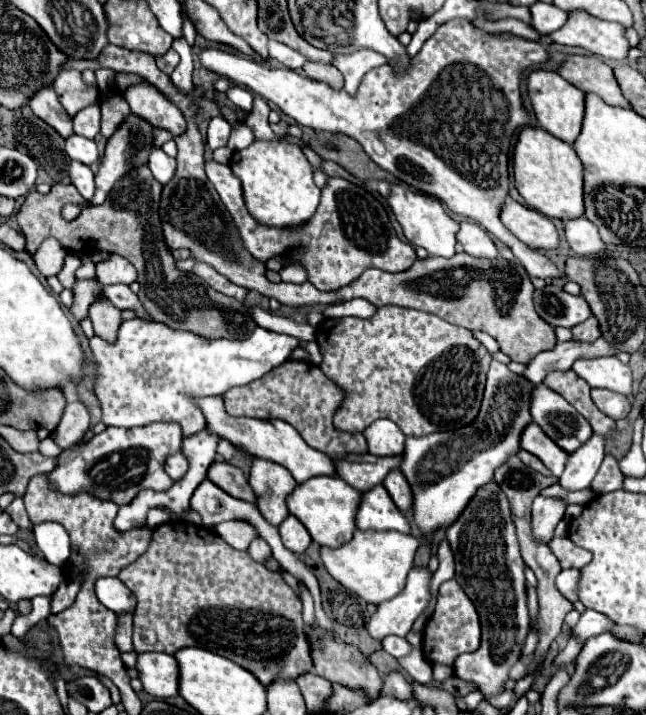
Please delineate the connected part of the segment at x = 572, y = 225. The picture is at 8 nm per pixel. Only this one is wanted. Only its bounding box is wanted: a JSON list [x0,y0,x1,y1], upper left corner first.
[565,216,605,256]

